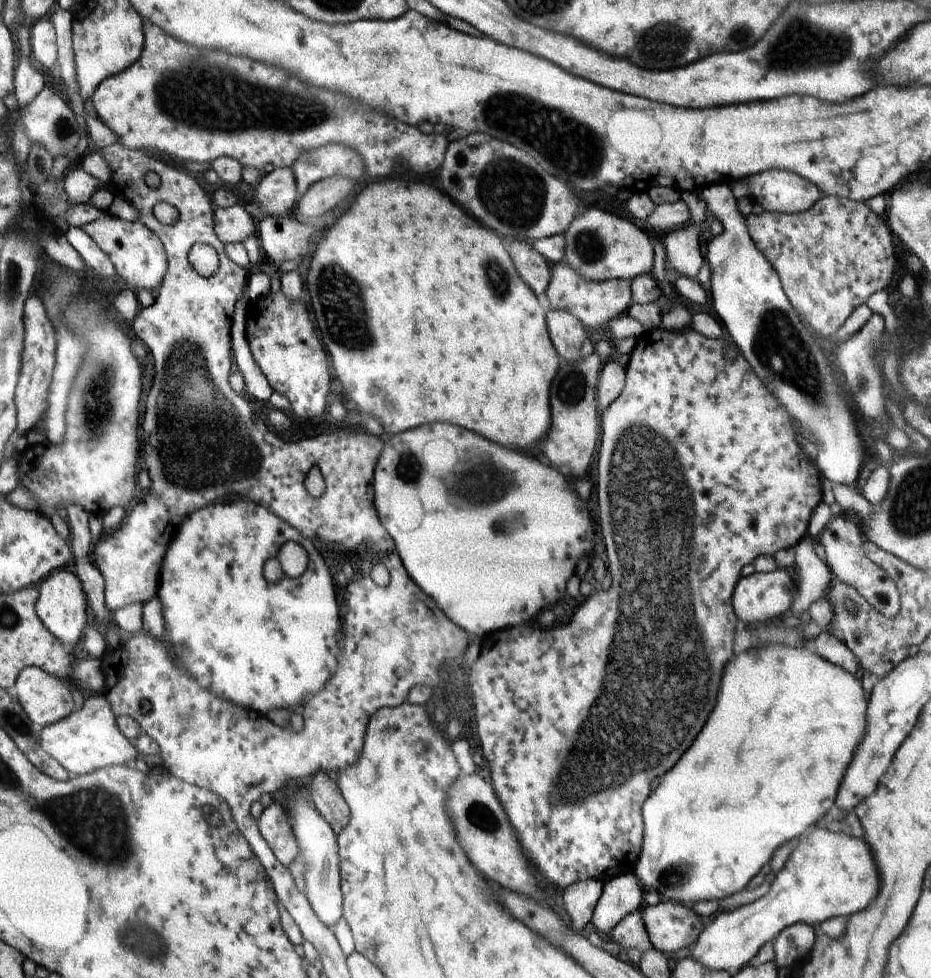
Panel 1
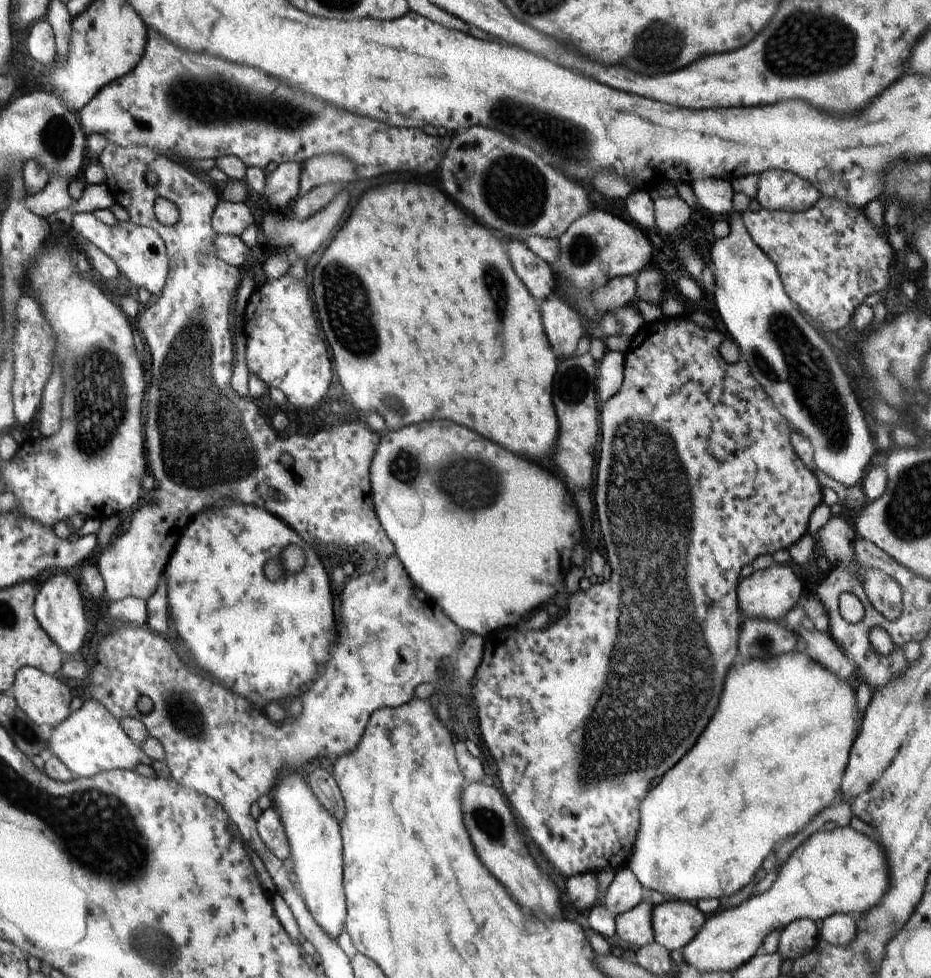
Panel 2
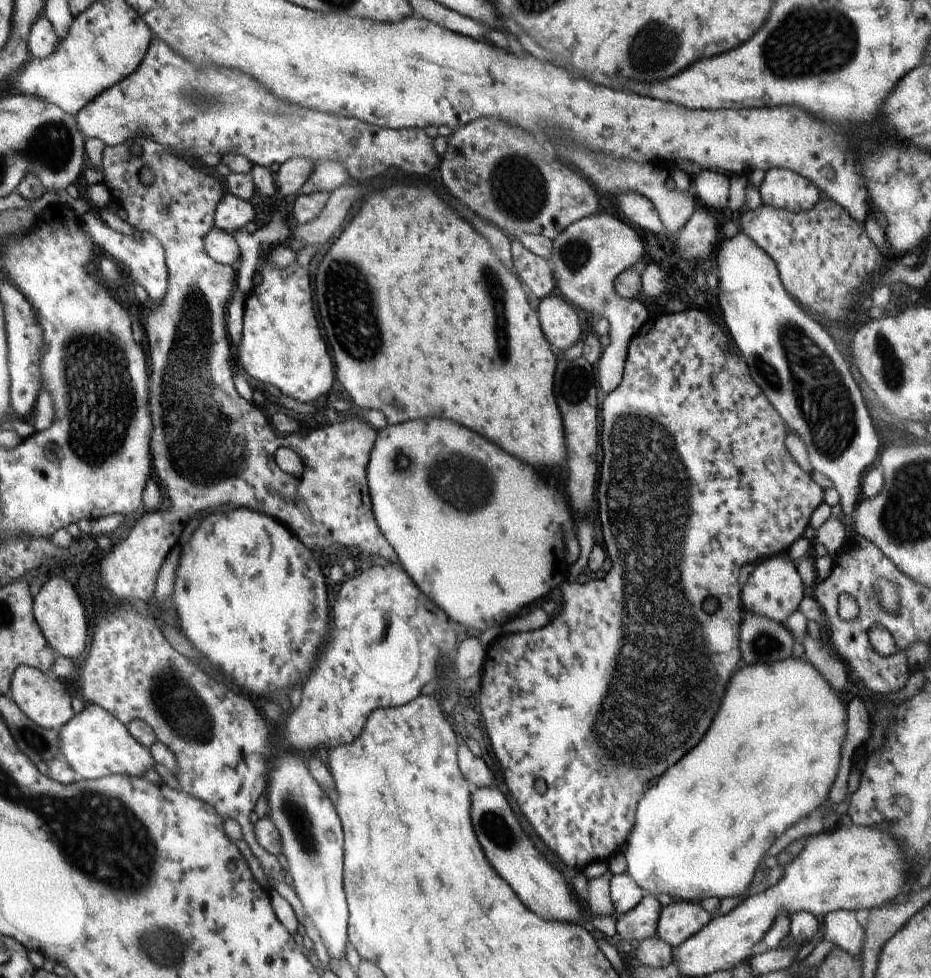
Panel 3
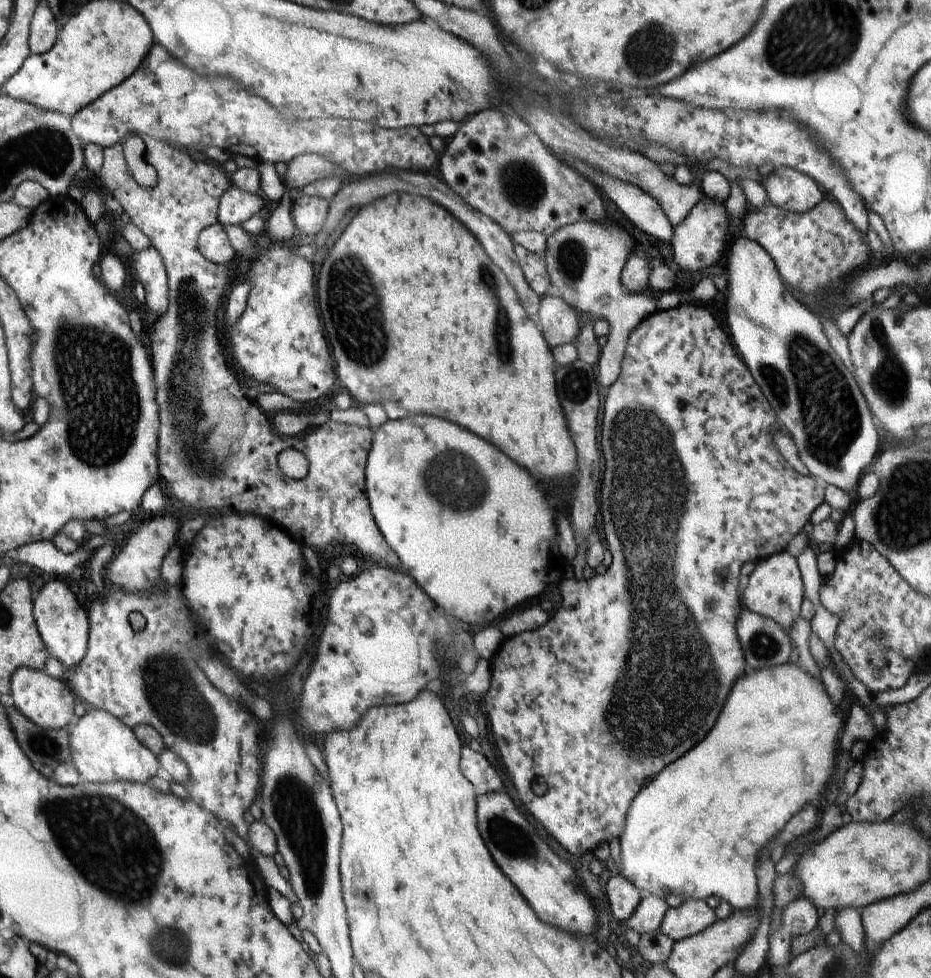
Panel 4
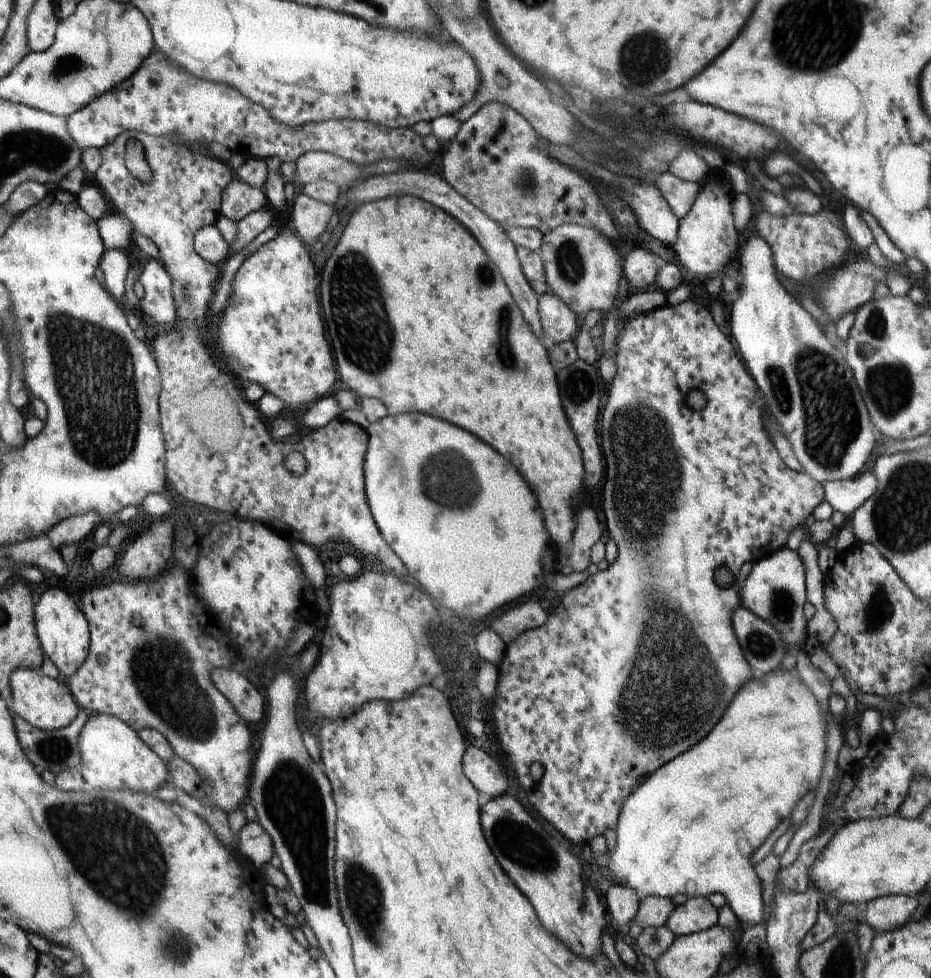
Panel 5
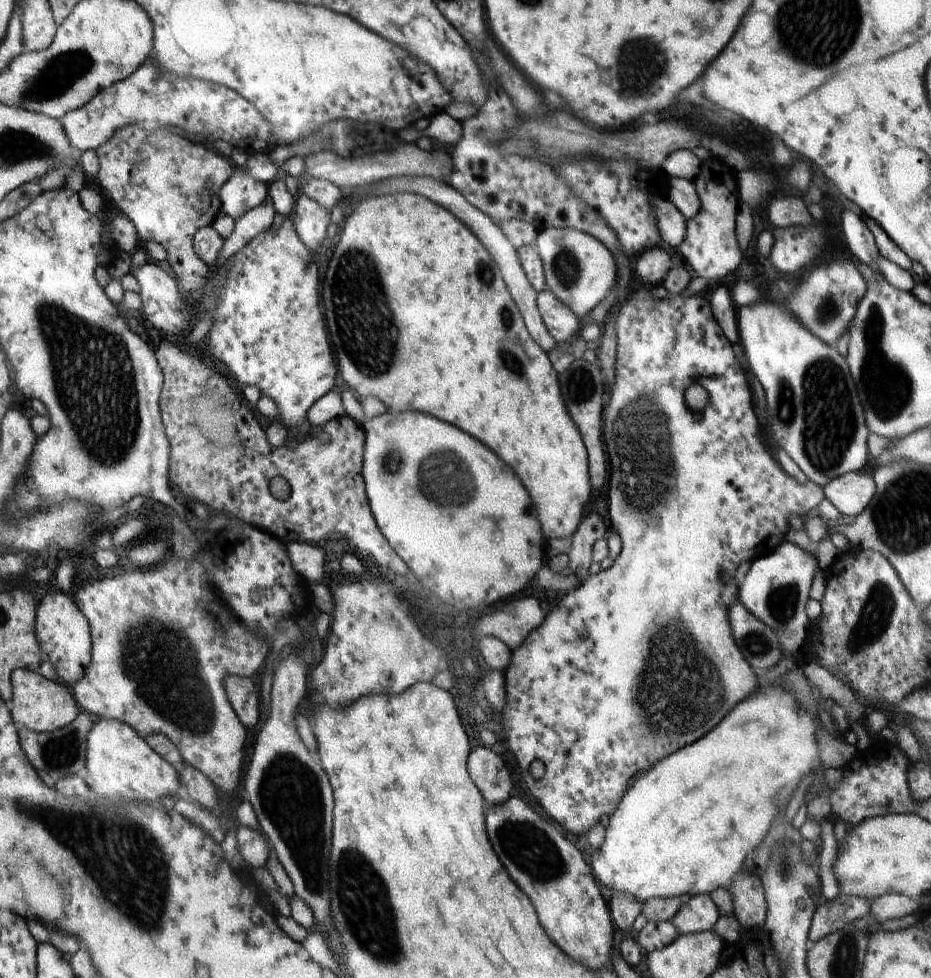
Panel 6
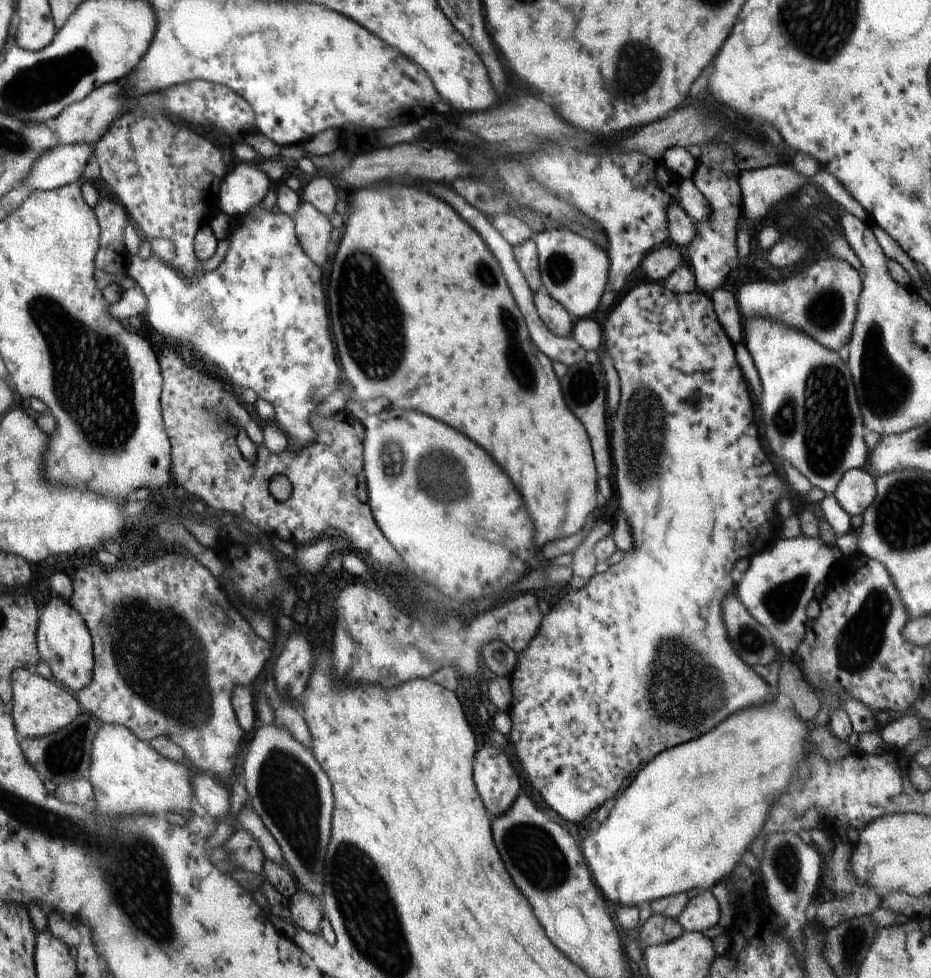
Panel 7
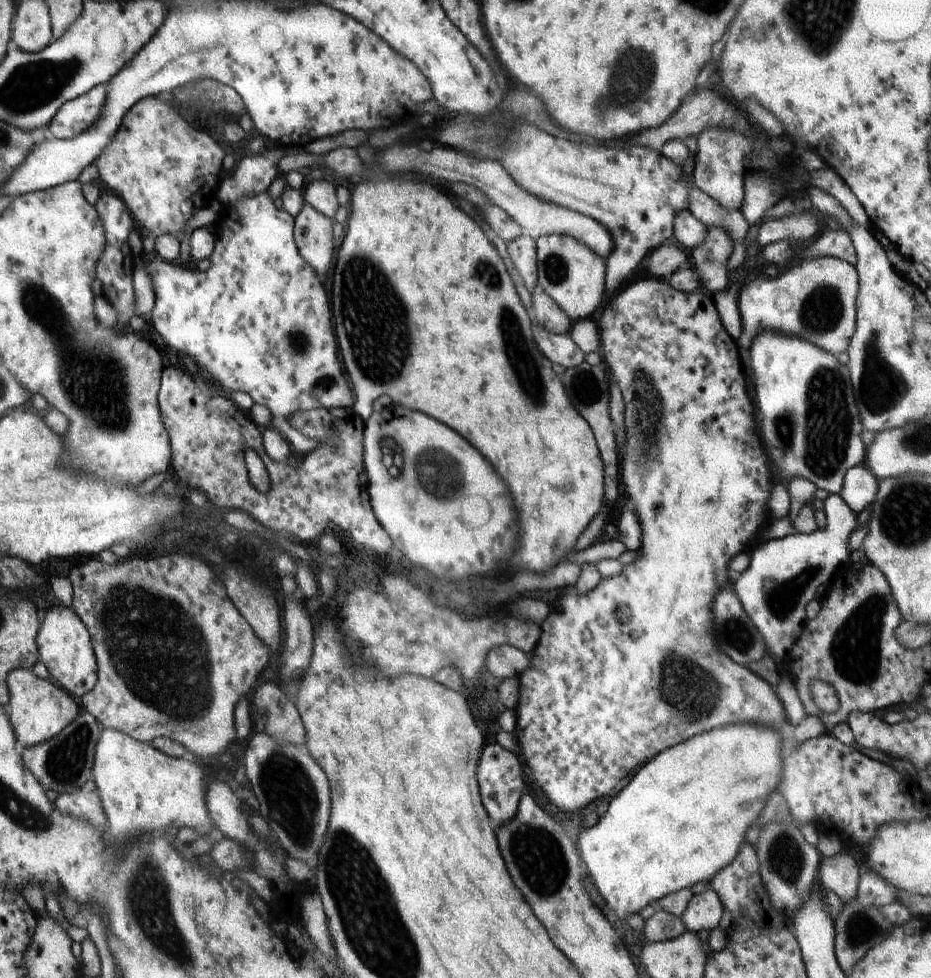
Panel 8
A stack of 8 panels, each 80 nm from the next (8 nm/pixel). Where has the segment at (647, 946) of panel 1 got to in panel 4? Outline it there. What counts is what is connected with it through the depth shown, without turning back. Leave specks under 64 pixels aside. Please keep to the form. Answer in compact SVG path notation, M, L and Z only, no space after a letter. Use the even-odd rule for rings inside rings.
M644 894L637 910L634 910L628 920L624 920L624 926L628 926L634 932L638 930L640 934L659 930L669 908L665 899Z

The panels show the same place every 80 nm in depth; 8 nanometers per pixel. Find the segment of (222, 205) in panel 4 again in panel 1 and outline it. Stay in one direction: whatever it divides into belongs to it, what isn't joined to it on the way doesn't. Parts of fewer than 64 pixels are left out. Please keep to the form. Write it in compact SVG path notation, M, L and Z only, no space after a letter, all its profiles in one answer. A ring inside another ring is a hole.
M238 203L225 209L214 210L213 221L216 236L224 244L243 243L256 234L256 222Z

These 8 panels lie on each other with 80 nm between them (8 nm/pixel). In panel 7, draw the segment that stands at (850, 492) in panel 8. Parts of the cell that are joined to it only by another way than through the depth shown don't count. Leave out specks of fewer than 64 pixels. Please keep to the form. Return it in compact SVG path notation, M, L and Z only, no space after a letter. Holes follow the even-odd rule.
M850 469L831 492L840 508L851 517L862 514L877 495L875 478L863 469Z

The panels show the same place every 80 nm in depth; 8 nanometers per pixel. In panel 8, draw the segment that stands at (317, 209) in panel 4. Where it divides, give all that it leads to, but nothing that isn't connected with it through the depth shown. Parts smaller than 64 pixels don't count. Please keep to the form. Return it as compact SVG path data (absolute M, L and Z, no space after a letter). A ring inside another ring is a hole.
M306 202L295 218L293 237L299 253L320 276L332 266L332 224Z

